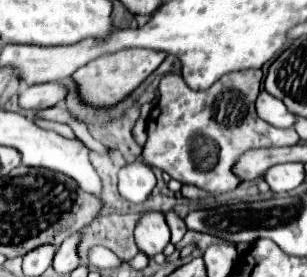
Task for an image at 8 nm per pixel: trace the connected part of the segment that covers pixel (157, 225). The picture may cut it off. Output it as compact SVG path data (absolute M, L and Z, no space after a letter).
M146 213L136 225L134 231L138 249L148 255L150 259L164 251L164 247L170 243L170 229L164 221L164 213Z

